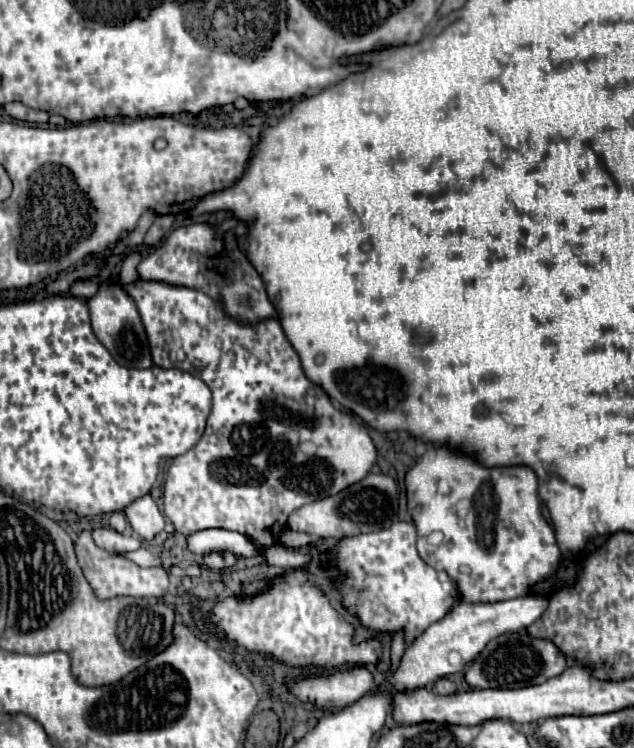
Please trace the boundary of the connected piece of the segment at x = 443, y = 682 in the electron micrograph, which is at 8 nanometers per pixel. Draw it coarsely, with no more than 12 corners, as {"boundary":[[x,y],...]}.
{"boundary":[[448,678],[434,682],[434,694],[446,696],[456,692],[456,684]]}

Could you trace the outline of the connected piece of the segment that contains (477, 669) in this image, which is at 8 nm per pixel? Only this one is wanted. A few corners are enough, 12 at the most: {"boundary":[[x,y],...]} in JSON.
{"boundary":[[514,632],[466,670],[472,688],[526,688],[566,668],[552,642]]}

